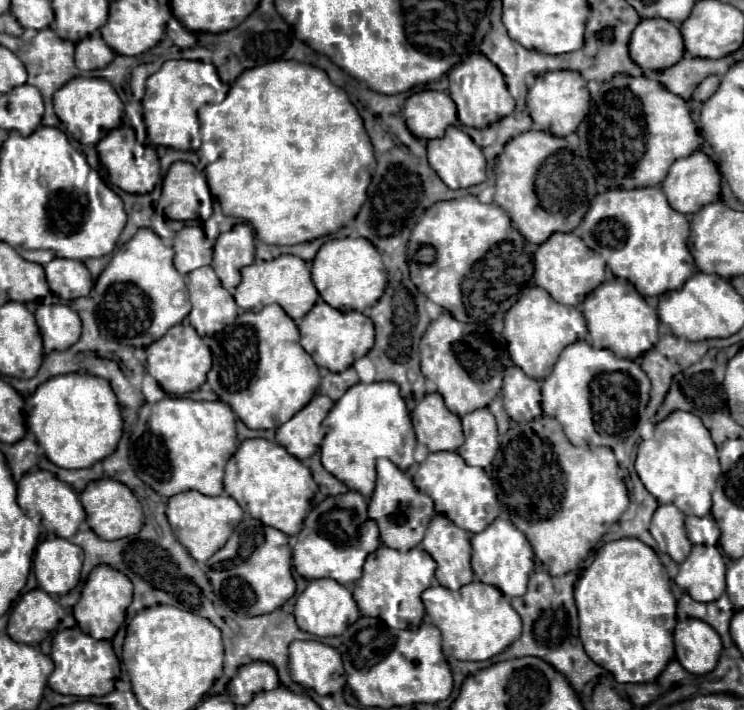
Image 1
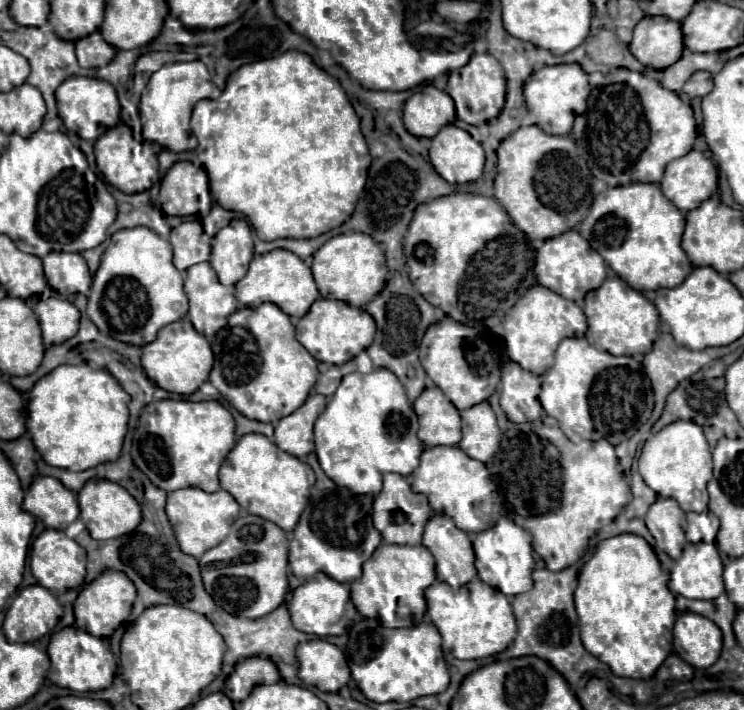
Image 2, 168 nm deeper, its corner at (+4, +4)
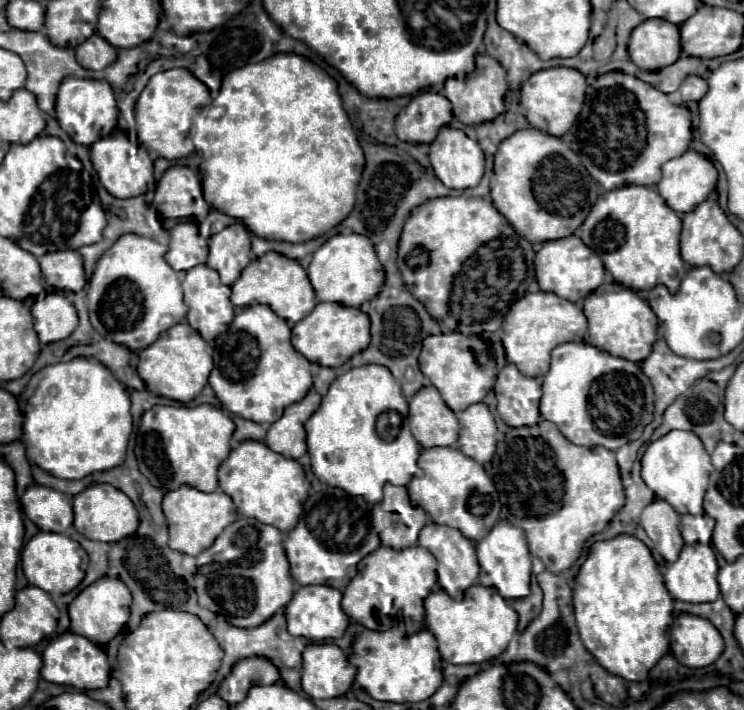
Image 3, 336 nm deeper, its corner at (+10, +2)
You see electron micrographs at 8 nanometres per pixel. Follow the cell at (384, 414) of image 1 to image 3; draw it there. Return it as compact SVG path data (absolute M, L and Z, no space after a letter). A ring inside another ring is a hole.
M360 366L338 376L320 408L306 422L306 432L314 476L328 486L348 490L352 496L362 496L370 508L380 502L384 484L406 486L414 476L420 476L420 444L412 438L408 426L408 402L400 384L384 366ZM390 410L402 418L400 426L378 430L380 416Z

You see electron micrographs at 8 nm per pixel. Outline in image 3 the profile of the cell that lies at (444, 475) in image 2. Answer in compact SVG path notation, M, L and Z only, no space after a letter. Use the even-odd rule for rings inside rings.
M428 448L428 450L422 450L418 466L424 470L424 476L410 480L408 484L410 500L416 506L424 508L436 524L458 528L472 542L480 542L480 538L484 538L484 534L488 534L488 530L492 530L492 526L498 522L498 508L492 508L488 514L486 506L480 504L480 492L496 494L492 477L488 475L483 464L478 464L476 460L460 454L460 450L456 448ZM466 498L472 514L466 510Z

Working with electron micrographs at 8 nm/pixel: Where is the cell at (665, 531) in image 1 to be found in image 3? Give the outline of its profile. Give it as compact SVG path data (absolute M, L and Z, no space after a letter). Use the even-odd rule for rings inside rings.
M656 498L642 510L640 524L666 562L676 562L684 540L680 536L680 514L664 500Z

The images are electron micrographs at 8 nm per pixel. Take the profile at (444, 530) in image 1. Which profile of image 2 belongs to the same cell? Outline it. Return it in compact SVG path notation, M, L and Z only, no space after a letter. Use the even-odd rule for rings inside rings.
M434 514L426 528L424 528L424 540L422 544L432 552L432 556L436 558L436 576L438 580L450 584L454 590L464 586L466 582L470 582L476 576L476 568L474 568L474 550L472 550L472 542L470 536L460 530L454 520L450 520L450 516L444 514Z

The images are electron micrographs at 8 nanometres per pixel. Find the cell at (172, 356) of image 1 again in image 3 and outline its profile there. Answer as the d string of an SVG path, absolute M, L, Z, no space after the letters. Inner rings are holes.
M180 322L172 326L152 346L140 352L138 374L146 382L148 390L176 402L186 404L194 400L200 394L200 390L208 384L210 372L212 372L212 356L206 348L206 342L200 338L196 330L188 326L188 322Z

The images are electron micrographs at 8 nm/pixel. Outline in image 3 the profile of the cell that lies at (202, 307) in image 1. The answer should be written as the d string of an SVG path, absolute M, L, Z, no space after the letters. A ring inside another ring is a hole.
M194 266L186 272L186 278L182 282L184 288L184 304L188 306L188 324L200 332L204 340L214 340L224 330L228 330L232 318L234 318L234 306L230 302L230 288L220 282L220 276L216 270L204 266Z

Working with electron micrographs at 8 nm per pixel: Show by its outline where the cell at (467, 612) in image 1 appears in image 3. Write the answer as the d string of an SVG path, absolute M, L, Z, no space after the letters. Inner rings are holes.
M480 584L468 588L462 600L450 598L444 590L436 590L424 600L424 608L426 626L438 642L438 652L442 660L450 664L482 664L500 656L516 634L518 626L516 610L512 610L506 600L496 594L496 590Z

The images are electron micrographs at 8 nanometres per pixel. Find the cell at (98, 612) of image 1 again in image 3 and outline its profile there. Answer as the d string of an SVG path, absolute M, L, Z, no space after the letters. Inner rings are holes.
M104 576L94 584L90 584L88 588L84 588L70 602L68 606L70 620L72 620L70 632L80 634L96 644L108 644L126 626L130 618L130 604L132 604L132 596L130 596L130 590L124 586L124 582L120 582L120 578Z

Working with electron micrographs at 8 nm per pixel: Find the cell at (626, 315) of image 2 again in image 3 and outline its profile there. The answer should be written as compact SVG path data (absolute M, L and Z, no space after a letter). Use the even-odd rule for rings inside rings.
M616 282L600 286L584 300L584 316L588 318L588 334L592 346L630 362L642 362L652 352L652 344L656 342L658 318L648 302L642 300L634 290Z

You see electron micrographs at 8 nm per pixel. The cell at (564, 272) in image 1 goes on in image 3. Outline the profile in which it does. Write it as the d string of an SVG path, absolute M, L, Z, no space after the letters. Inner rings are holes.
M568 236L552 242L544 242L536 252L536 280L544 292L552 292L570 302L584 300L592 290L596 290L604 280L602 260L588 248L578 236Z

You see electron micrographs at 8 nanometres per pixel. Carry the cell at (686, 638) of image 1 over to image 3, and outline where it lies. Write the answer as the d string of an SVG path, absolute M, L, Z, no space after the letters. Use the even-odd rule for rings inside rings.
M680 614L672 626L672 654L688 668L710 666L724 650L724 640L716 626L694 614Z

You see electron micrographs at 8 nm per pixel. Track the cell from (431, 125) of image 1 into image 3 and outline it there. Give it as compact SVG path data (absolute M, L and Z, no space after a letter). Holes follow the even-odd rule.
M436 92L416 94L396 116L396 136L404 142L430 144L438 130L452 120L452 104Z

